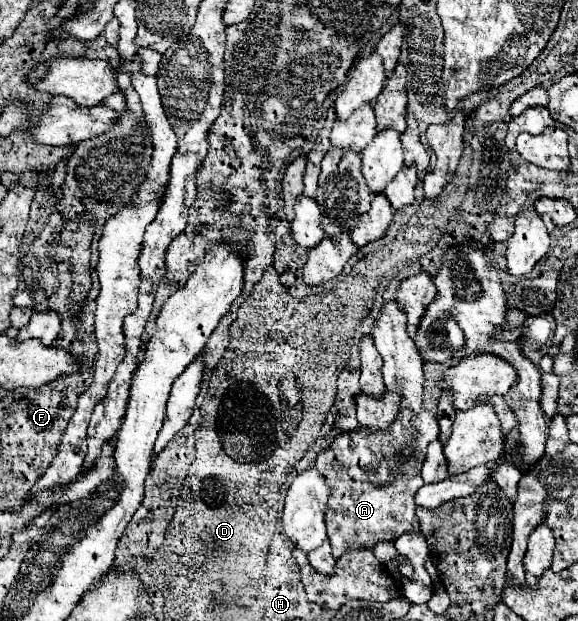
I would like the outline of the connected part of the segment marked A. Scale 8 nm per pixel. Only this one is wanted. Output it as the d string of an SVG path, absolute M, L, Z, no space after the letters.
M412 411L398 413L388 433L372 433L366 429L358 429L356 433L346 433L336 437L336 441L318 455L316 469L322 477L326 477L330 485L330 495L326 501L326 527L328 539L332 543L332 555L338 559L340 555L352 549L374 549L378 541L396 541L400 535L420 531L420 523L416 519L416 491L424 485L420 477L422 463L426 459L426 449L432 441L438 439L438 419L430 411L422 411L414 415Z

